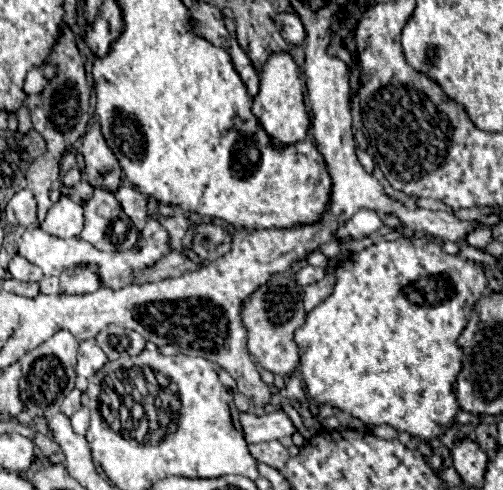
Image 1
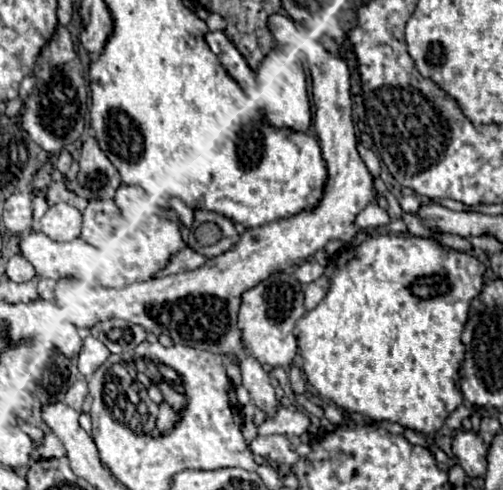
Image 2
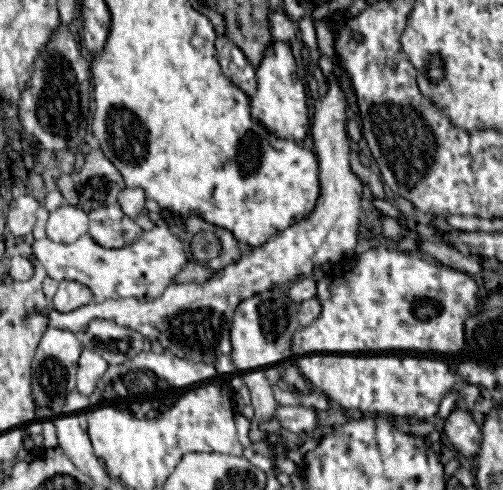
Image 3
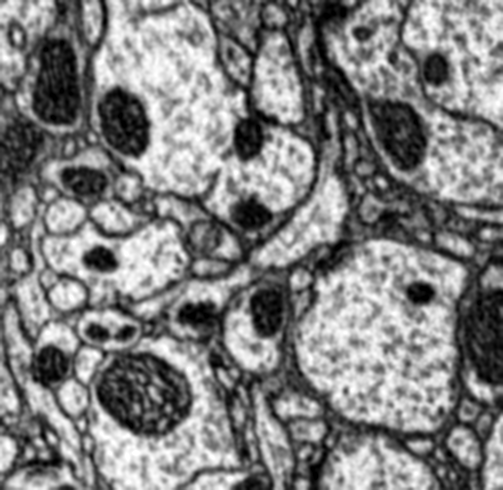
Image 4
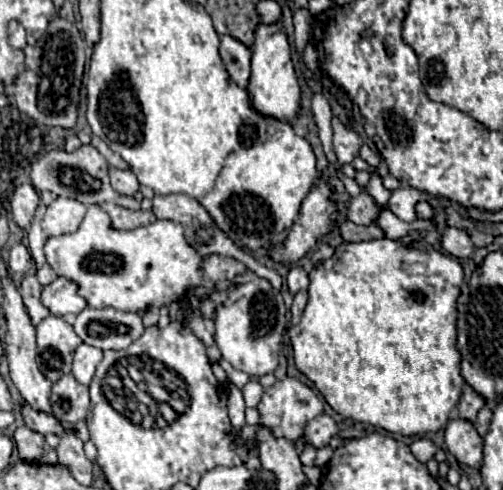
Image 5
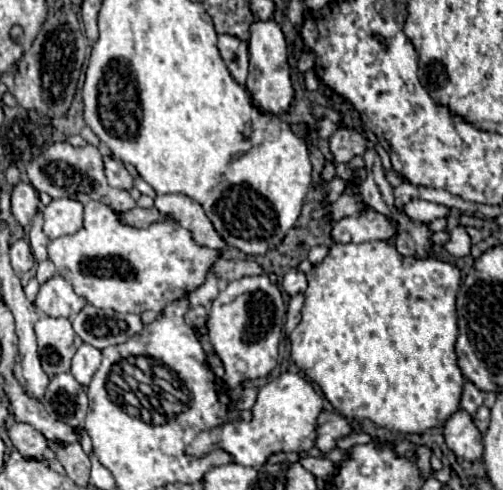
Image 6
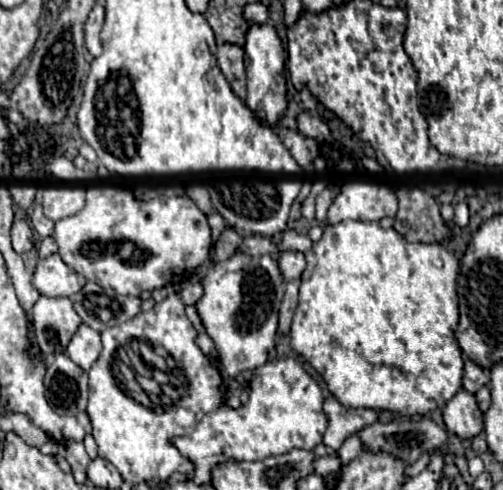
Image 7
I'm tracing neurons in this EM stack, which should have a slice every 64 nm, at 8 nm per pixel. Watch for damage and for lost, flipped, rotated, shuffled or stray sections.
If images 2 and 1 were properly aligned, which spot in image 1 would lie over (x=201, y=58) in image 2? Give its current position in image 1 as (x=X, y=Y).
(x=204, y=54)

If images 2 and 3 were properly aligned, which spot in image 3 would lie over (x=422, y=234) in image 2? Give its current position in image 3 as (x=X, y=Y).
(x=421, y=251)

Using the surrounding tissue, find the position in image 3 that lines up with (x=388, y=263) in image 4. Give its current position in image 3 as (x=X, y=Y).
(x=390, y=277)

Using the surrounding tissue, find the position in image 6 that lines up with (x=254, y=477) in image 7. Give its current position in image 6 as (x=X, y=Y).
(x=254, y=482)

